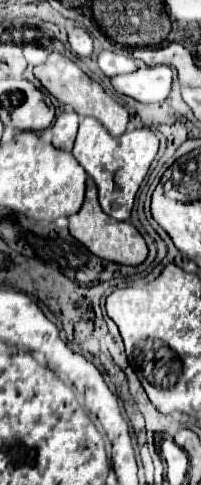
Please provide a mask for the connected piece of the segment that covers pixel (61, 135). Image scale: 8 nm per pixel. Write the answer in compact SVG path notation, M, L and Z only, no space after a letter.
M64 111L52 125L52 145L64 151L72 151L80 117L74 111Z

